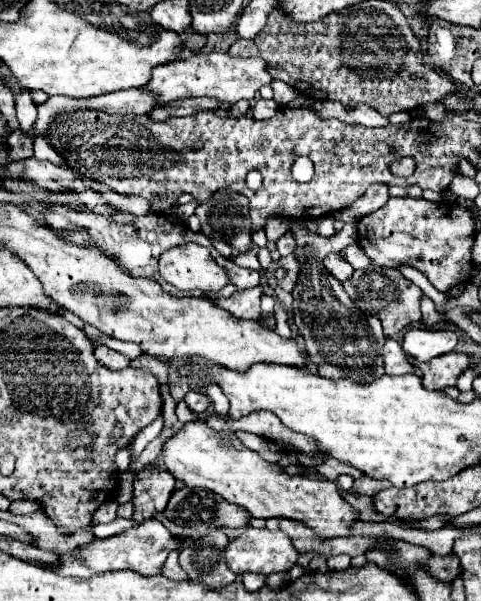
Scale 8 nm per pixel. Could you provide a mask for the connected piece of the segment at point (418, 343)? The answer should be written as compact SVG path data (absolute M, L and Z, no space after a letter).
M411 328L403 334L401 346L409 356L427 362L435 356L453 352L457 346L457 334L453 330Z

